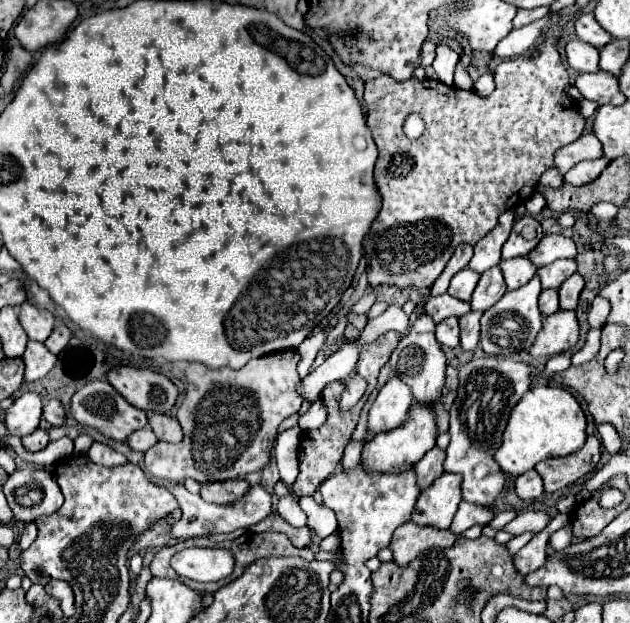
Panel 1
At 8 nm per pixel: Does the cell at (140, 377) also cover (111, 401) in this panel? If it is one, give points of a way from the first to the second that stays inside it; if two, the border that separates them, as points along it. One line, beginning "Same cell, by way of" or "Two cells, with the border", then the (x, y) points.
Two cells, with the border (107, 380), (129, 404), (132, 404), (135, 408), (146, 410), (148, 413)

